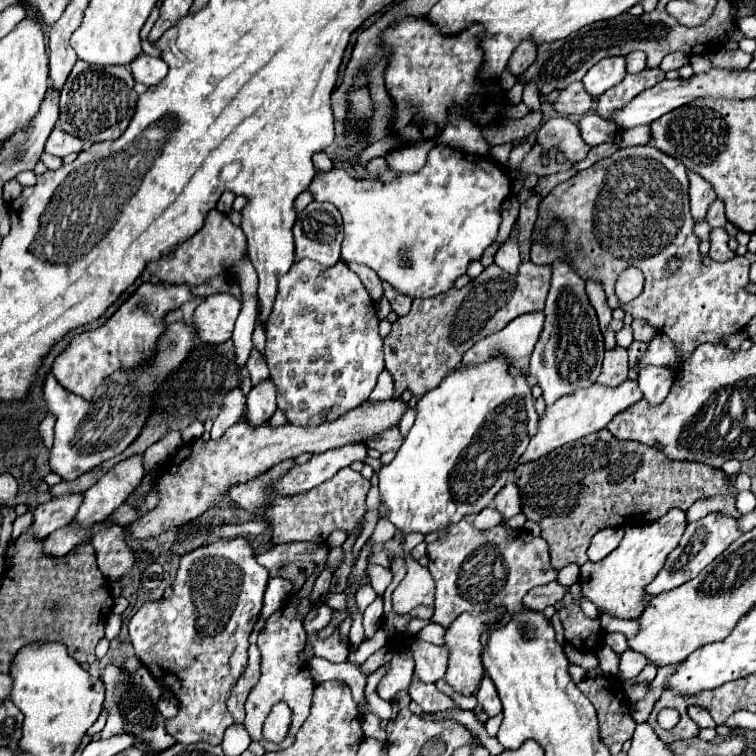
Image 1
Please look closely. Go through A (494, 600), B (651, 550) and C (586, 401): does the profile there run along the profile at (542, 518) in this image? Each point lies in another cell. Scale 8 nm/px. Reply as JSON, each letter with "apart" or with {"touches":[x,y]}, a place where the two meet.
{"A":{"touches":[548,553]},"B":{"touches":[657,519]},"C":{"touches":[563,444]}}

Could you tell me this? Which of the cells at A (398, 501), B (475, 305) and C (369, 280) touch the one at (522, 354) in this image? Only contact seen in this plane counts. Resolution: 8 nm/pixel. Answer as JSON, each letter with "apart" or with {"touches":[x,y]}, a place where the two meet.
{"A":{"touches":[485,360]},"B":{"touches":[495,332]},"C":"apart"}

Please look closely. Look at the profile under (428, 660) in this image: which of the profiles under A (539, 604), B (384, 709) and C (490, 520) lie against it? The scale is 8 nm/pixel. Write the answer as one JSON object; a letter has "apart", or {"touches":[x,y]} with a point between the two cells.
{"A":"apart","B":"apart","C":"apart"}

